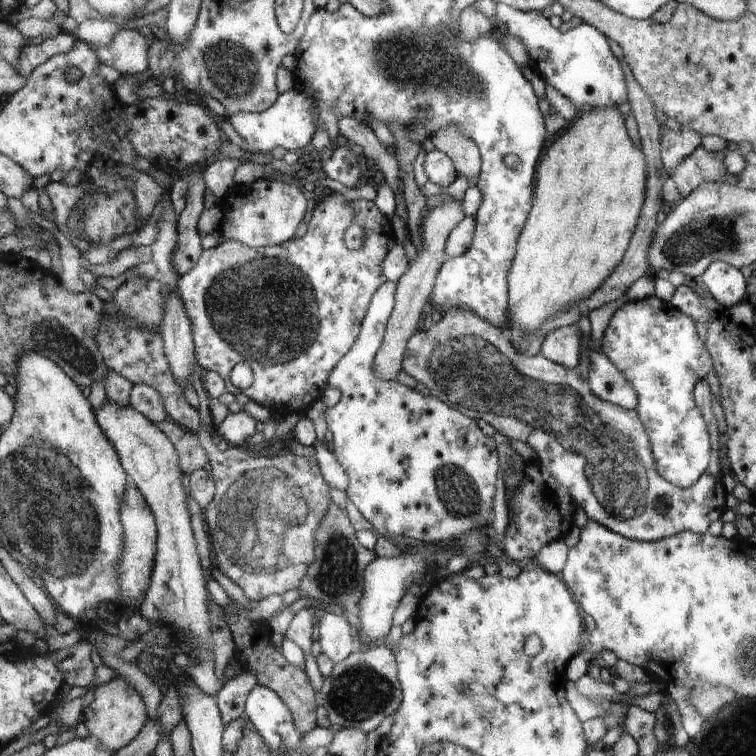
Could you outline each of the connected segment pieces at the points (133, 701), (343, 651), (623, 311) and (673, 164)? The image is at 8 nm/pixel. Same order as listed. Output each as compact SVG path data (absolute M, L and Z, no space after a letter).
M116 675L109 683L94 688L94 696L85 708L83 718L90 734L97 736L102 744L114 752L128 746L144 730L149 717L146 705L137 689L122 677Z
M328 613L322 616L317 624L320 632L321 652L335 662L335 666L348 659L355 651L360 650L359 644L354 644L352 632L354 629L346 614Z
M656 295L629 300L610 319L602 336L601 349L625 374L637 392L638 402L635 409L649 435L657 471L680 488L692 487L707 471L712 450L706 423L694 404L692 388L700 378L713 371L713 358L696 336L696 326L692 318L671 302L664 302Z
M668 128L662 129L661 159L666 172L670 173L682 164L701 146L702 136L692 129L674 132Z

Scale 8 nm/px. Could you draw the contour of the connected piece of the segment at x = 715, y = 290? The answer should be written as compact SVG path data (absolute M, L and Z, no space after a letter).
M722 261L714 262L698 281L722 305L724 310L744 302L742 298L746 296L746 280L742 272L736 270L734 265Z

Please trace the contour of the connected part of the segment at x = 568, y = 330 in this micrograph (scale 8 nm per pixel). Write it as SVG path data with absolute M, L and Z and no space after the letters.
M577 325L558 328L542 342L540 354L567 369L579 369L582 357L582 334Z

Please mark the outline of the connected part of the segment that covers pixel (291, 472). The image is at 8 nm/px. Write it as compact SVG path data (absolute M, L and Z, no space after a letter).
M203 426L196 435L209 458L215 482L214 498L202 511L216 566L242 588L246 598L254 602L262 603L269 594L283 594L299 588L309 566L316 560L318 525L332 507L328 494L330 488L324 482L324 474L320 474L316 458L296 456L288 450L270 455L263 450L234 446L221 452Z

